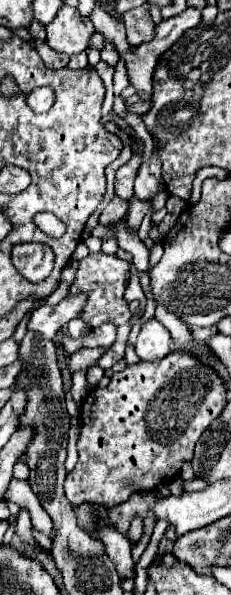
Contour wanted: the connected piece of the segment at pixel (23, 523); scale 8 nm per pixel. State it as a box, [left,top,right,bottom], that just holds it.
[16,509,44,551]

